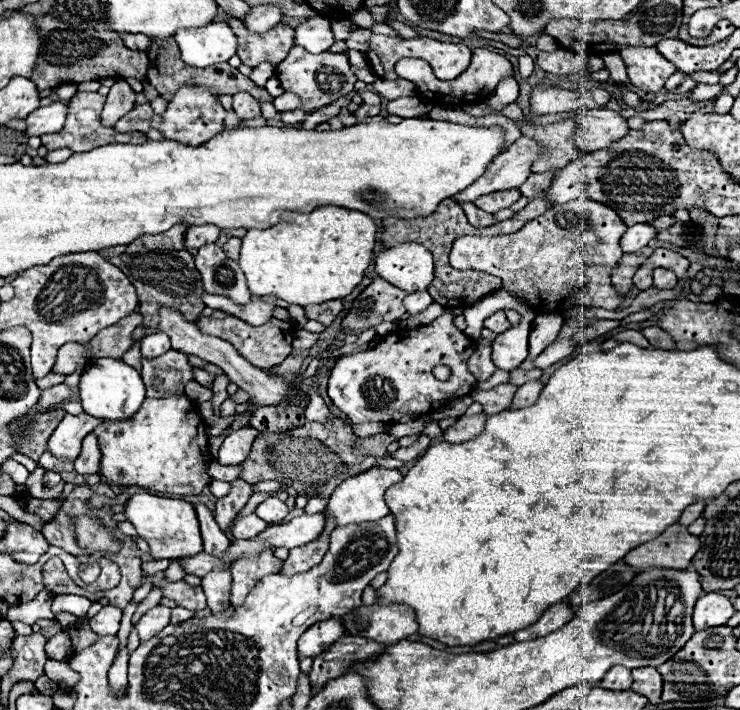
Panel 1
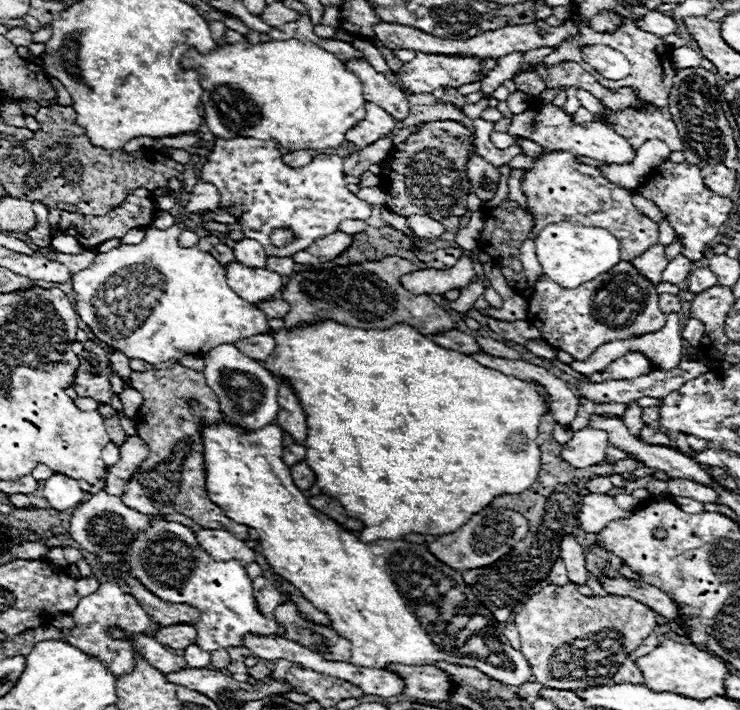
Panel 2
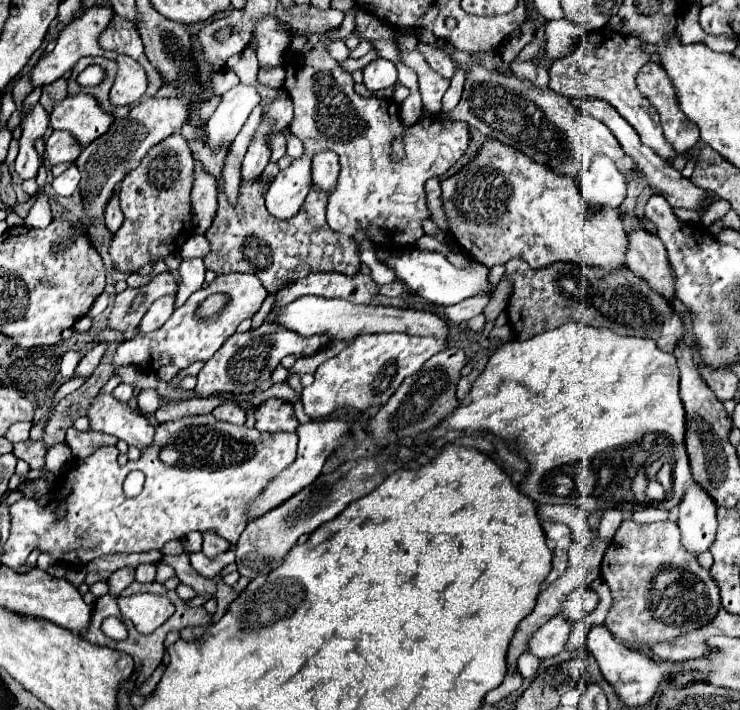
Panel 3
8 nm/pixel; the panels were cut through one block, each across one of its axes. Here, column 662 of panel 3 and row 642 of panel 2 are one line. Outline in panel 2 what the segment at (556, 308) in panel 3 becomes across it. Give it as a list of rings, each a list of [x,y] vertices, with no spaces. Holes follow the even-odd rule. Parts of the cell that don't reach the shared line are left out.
[[[294,602],[280,604],[274,610],[274,620],[280,620],[280,624],[284,624],[286,628],[284,638],[290,638],[306,648],[312,648],[328,660],[338,660],[338,662],[350,660],[350,650],[352,650],[350,640],[338,636],[334,630],[326,626],[312,624],[310,620],[306,620],[298,612]]]

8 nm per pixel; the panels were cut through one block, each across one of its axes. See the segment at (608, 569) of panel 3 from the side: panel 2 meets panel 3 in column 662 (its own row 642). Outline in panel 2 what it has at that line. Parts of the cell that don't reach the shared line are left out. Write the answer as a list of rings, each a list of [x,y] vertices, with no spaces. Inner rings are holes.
[[[572,582],[564,586],[548,584],[538,594],[532,594],[524,608],[514,616],[514,624],[520,632],[520,652],[526,656],[528,664],[532,664],[534,678],[542,682],[548,688],[556,690],[578,690],[578,688],[590,688],[596,684],[610,684],[612,676],[618,672],[618,666],[628,658],[632,650],[636,650],[644,638],[648,638],[654,628],[658,614],[648,608],[646,604],[628,598],[628,596],[582,596]],[[604,632],[604,644],[568,644],[576,638],[590,640],[594,634]]]

